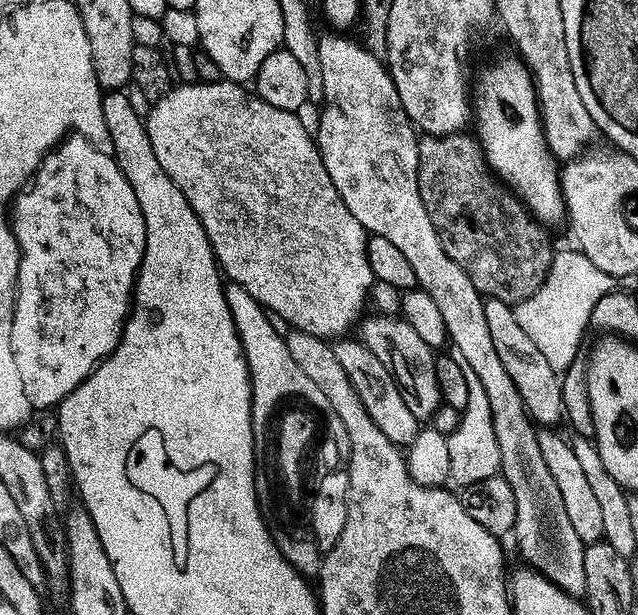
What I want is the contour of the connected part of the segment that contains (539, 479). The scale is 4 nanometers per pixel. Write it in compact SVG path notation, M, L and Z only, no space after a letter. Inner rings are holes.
M337 32L318 37L319 64L323 74L323 88L325 100L323 109L325 115L321 118L321 127L315 130L317 149L321 151L321 159L327 168L327 176L331 176L331 184L335 184L335 192L347 204L351 216L363 224L363 228L370 235L387 236L415 271L417 284L425 290L431 299L435 300L443 324L446 325L448 341L454 346L456 357L463 363L465 370L475 372L479 376L479 384L483 392L487 392L487 404L491 408L493 417L493 431L495 440L499 440L499 460L502 478L511 484L511 493L515 496L515 524L511 531L511 538L517 541L517 550L526 567L539 571L547 580L551 580L559 589L574 596L585 593L587 572L583 572L583 552L586 543L579 540L571 519L563 504L559 488L555 479L551 477L551 468L547 468L543 461L543 452L539 452L538 429L535 427L519 392L503 368L498 353L495 352L490 331L487 328L484 316L486 299L471 284L467 272L447 256L439 236L435 232L435 224L431 224L431 216L427 216L427 208L423 208L423 200L419 196L417 183L417 169L419 168L419 141L418 131L410 122L407 112L403 112L403 104L399 100L399 92L395 92L393 78L389 75L388 65L380 57L376 58L369 50L364 50L357 42L352 42L349 36L342 36Z

